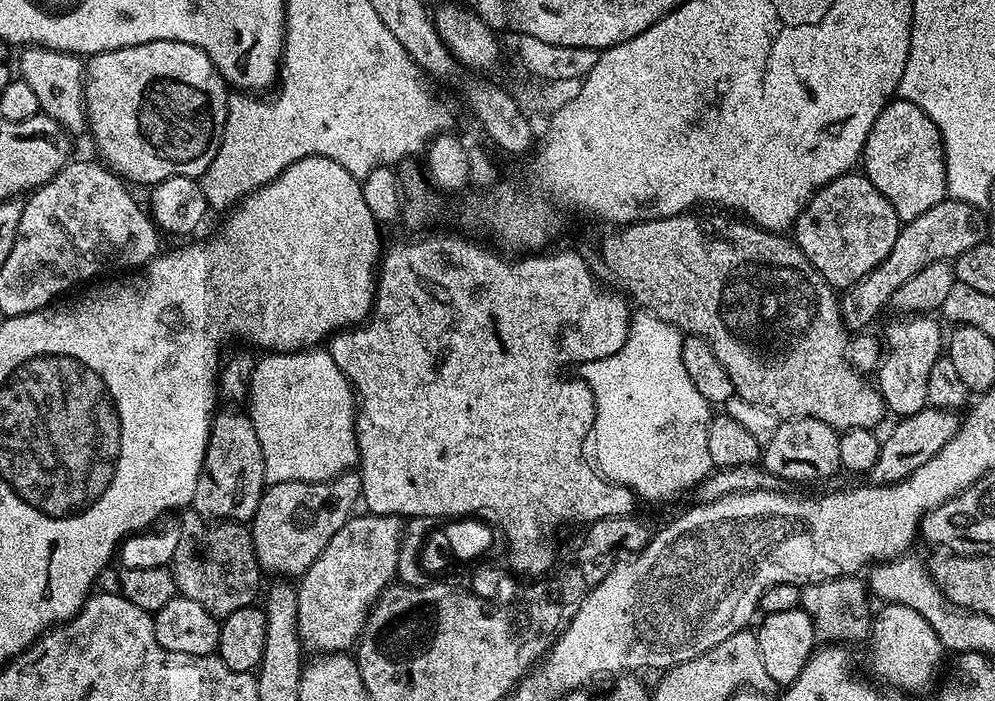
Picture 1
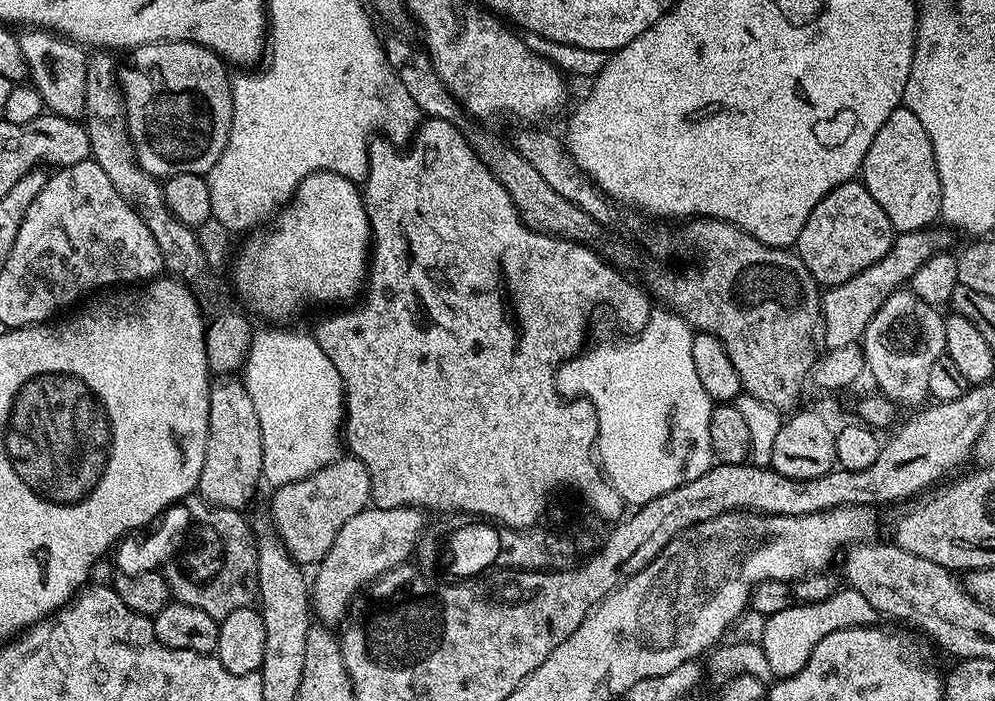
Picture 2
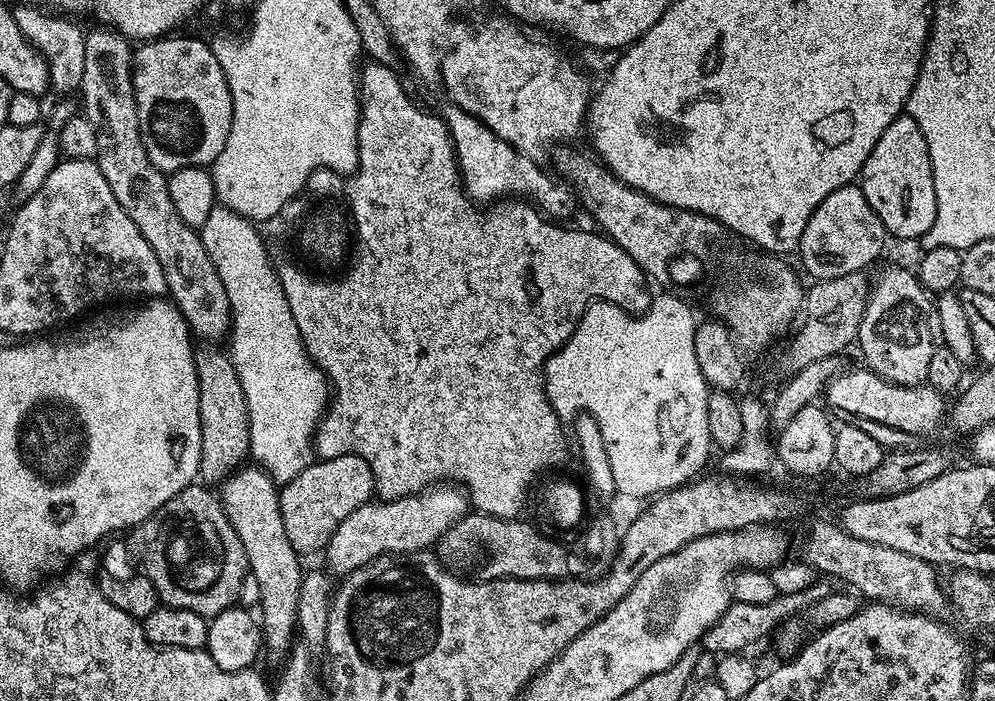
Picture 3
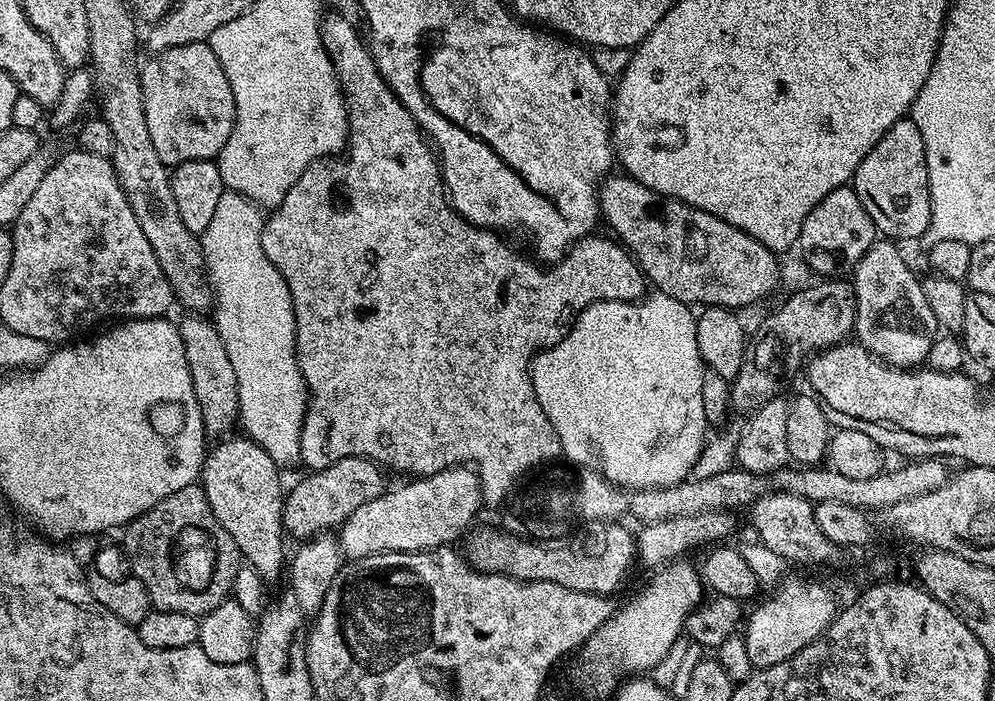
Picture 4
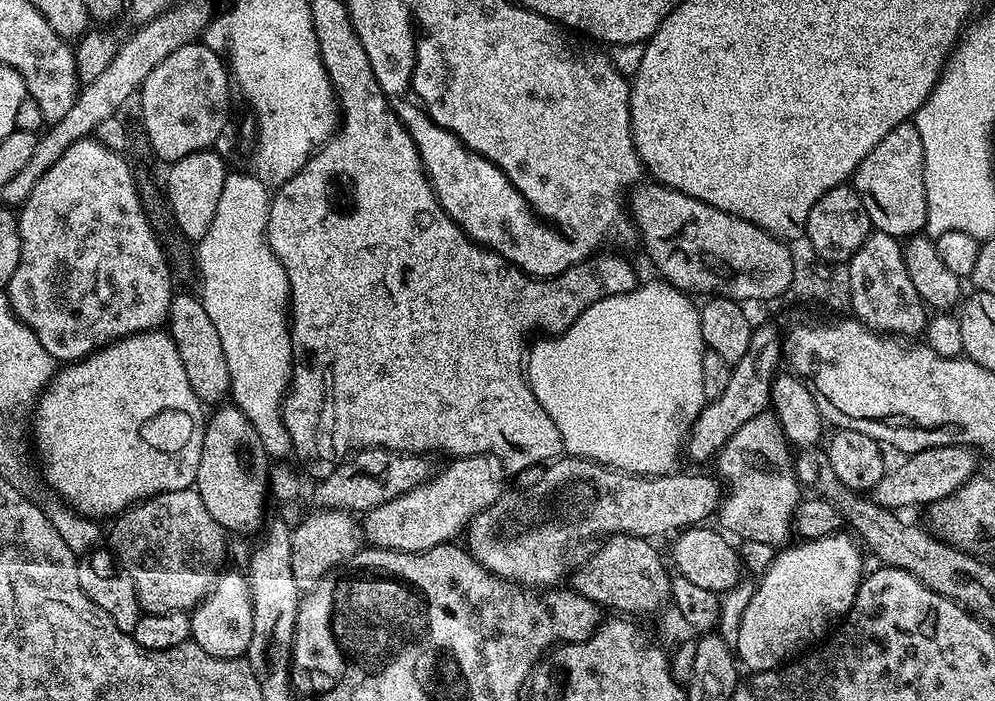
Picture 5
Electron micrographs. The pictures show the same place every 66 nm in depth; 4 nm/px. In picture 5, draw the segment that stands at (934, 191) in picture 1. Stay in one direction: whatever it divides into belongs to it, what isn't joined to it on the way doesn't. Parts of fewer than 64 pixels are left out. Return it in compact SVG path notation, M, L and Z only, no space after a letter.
M905 122L894 126L866 158L856 167L850 181L856 189L866 214L877 232L885 232L897 238L907 238L924 232L928 207L926 206L926 182L924 181L924 155L922 138L918 138L915 123Z

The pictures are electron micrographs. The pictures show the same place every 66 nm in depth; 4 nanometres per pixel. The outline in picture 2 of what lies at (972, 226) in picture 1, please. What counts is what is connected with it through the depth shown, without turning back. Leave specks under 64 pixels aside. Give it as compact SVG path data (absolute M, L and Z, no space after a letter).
M936 230L899 233L893 239L892 249L878 262L874 262L874 266L866 266L866 270L854 274L854 278L841 284L831 285L823 293L820 314L825 349L850 346L863 341L866 326L870 326L870 318L874 318L874 314L878 314L882 302L886 302L886 298L891 292L903 289L911 281L914 273L930 257L936 255L941 244L939 234L934 231Z

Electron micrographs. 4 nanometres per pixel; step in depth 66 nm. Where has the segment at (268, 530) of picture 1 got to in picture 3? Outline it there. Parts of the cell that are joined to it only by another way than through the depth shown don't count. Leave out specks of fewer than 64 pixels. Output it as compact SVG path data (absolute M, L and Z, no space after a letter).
M339 456L329 460L317 459L302 470L290 483L279 489L280 509L282 510L282 526L286 526L286 538L290 538L290 546L301 554L327 549L330 538L358 506L369 503L373 499L376 483L367 462L357 456Z

